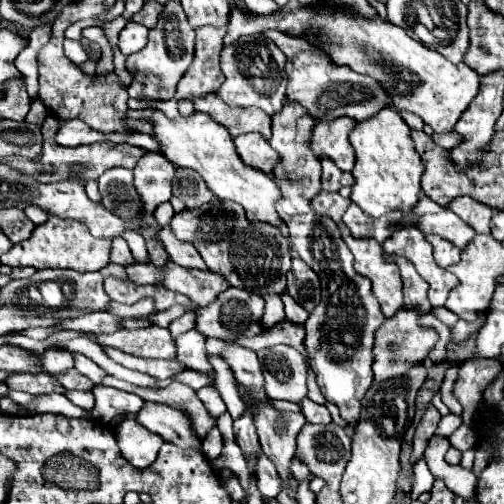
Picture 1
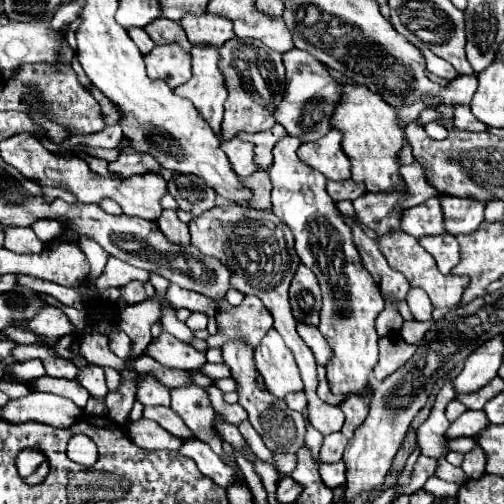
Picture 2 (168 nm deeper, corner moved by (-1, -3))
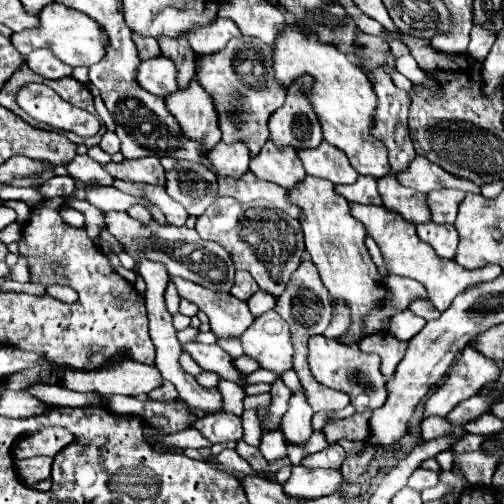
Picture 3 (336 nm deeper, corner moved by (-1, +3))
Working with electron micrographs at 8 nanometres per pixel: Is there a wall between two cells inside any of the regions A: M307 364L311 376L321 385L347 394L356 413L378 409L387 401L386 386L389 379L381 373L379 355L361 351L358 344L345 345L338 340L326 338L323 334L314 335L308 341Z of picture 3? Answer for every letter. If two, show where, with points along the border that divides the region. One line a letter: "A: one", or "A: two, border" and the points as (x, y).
A: one

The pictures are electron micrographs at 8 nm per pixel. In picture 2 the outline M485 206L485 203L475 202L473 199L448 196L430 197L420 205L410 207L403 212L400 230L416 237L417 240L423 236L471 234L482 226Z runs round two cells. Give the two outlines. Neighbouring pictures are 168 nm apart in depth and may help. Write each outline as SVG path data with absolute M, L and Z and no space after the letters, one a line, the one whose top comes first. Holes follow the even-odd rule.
M440 196L430 197L420 205L406 209L401 216L400 230L416 237L417 240L423 236L448 234L440 198Z
M442 196L440 205L448 234L471 234L483 224L485 203L475 202L473 199Z

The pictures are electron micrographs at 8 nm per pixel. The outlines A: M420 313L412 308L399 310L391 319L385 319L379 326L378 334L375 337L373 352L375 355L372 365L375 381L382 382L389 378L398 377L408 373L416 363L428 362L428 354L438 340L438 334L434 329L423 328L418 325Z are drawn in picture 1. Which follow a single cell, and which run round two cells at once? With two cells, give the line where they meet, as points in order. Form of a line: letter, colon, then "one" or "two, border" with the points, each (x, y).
A: one

